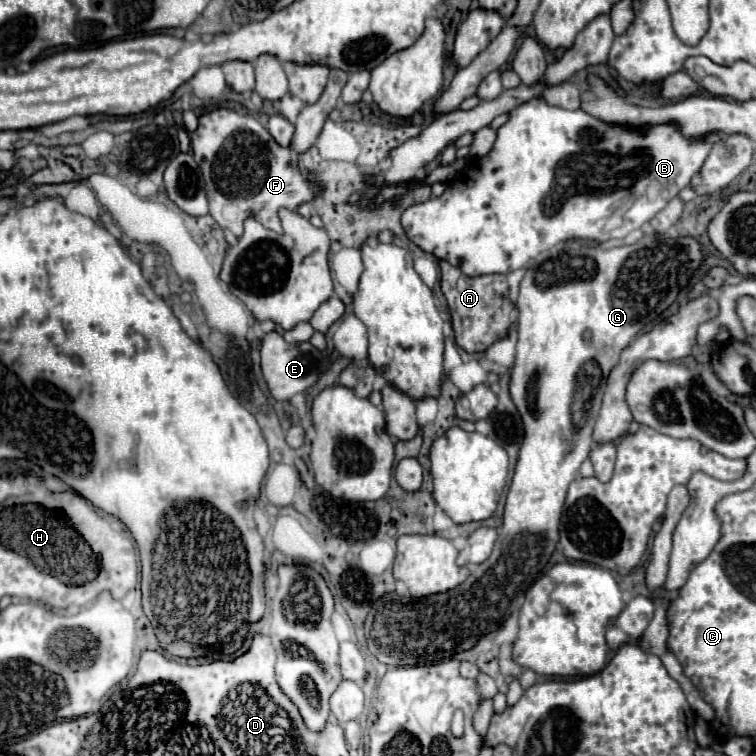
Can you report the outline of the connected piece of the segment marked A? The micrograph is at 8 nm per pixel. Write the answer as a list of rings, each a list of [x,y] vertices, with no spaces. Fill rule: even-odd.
[[[441,262],[441,290],[451,312],[451,324],[455,332],[455,342],[469,354],[485,352],[503,332],[509,330],[511,320],[511,300],[507,290],[507,280],[503,274],[485,276],[465,276],[459,268],[449,262]]]

